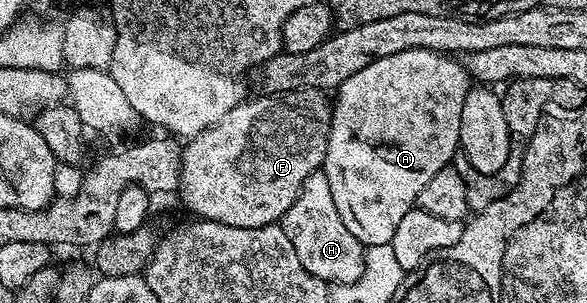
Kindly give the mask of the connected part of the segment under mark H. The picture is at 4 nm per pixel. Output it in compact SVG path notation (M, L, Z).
M316 170L310 174L308 181L300 189L296 201L284 213L280 226L292 241L292 249L296 249L296 257L300 257L300 265L312 273L312 277L322 280L327 285L335 283L354 283L362 275L362 266L366 264L363 244L348 233L348 225L340 221L340 212L336 209L336 201L332 201L332 189L328 186L328 177L323 171Z

